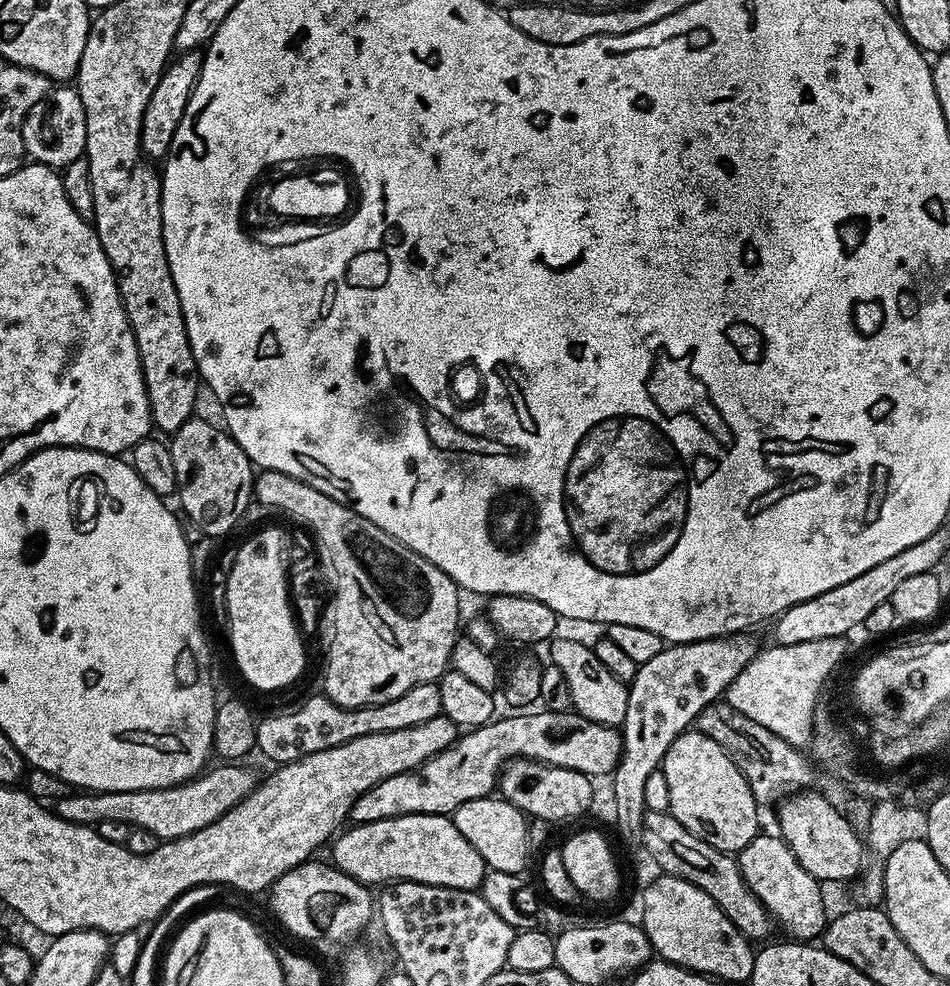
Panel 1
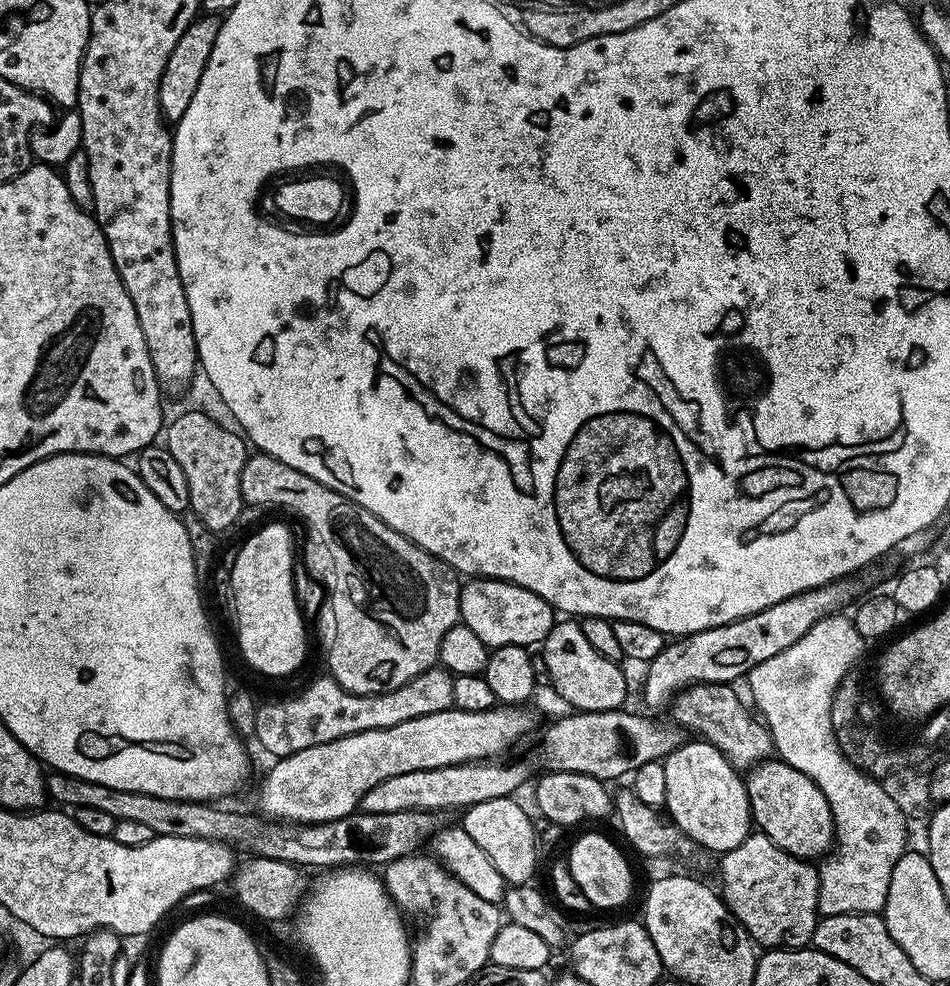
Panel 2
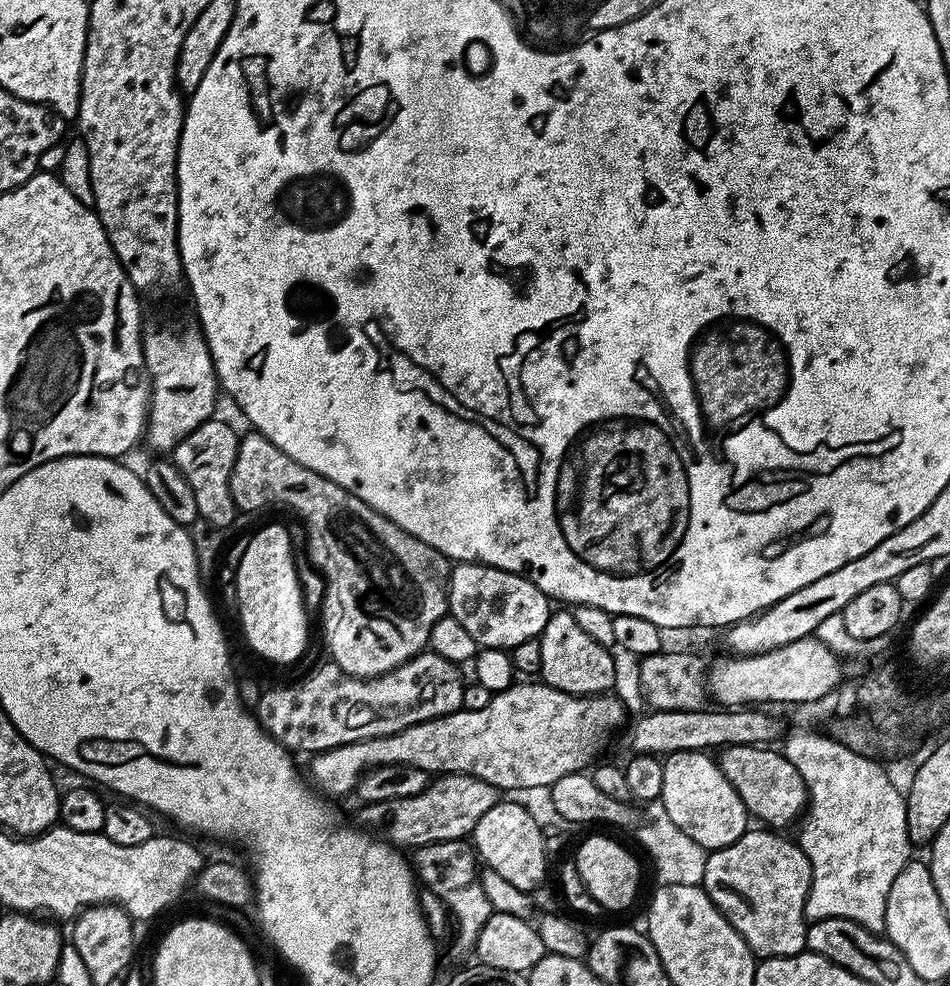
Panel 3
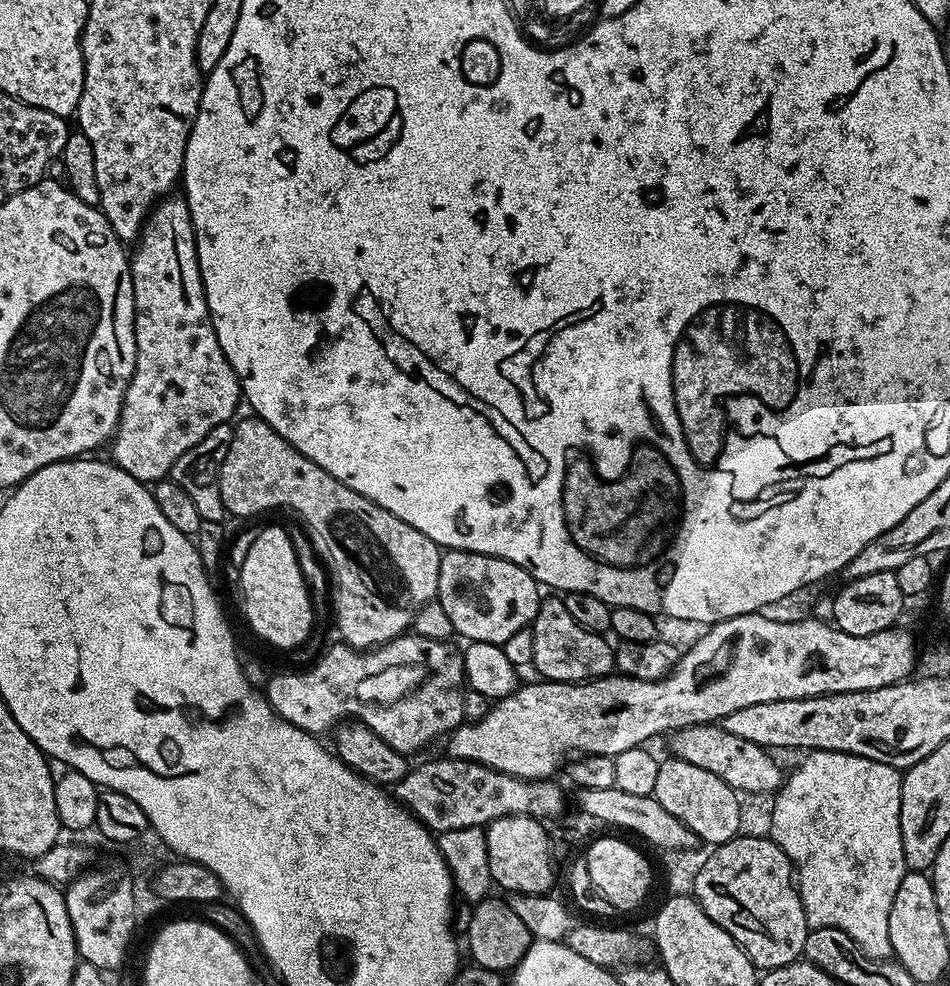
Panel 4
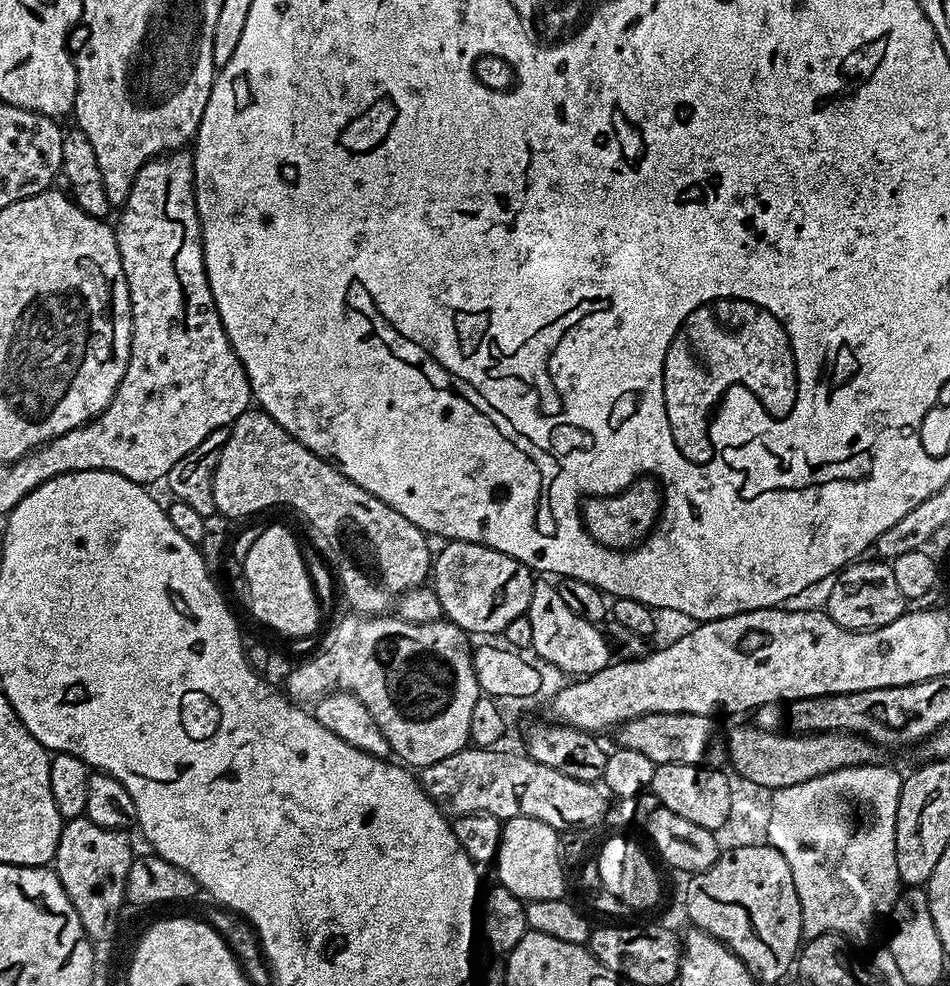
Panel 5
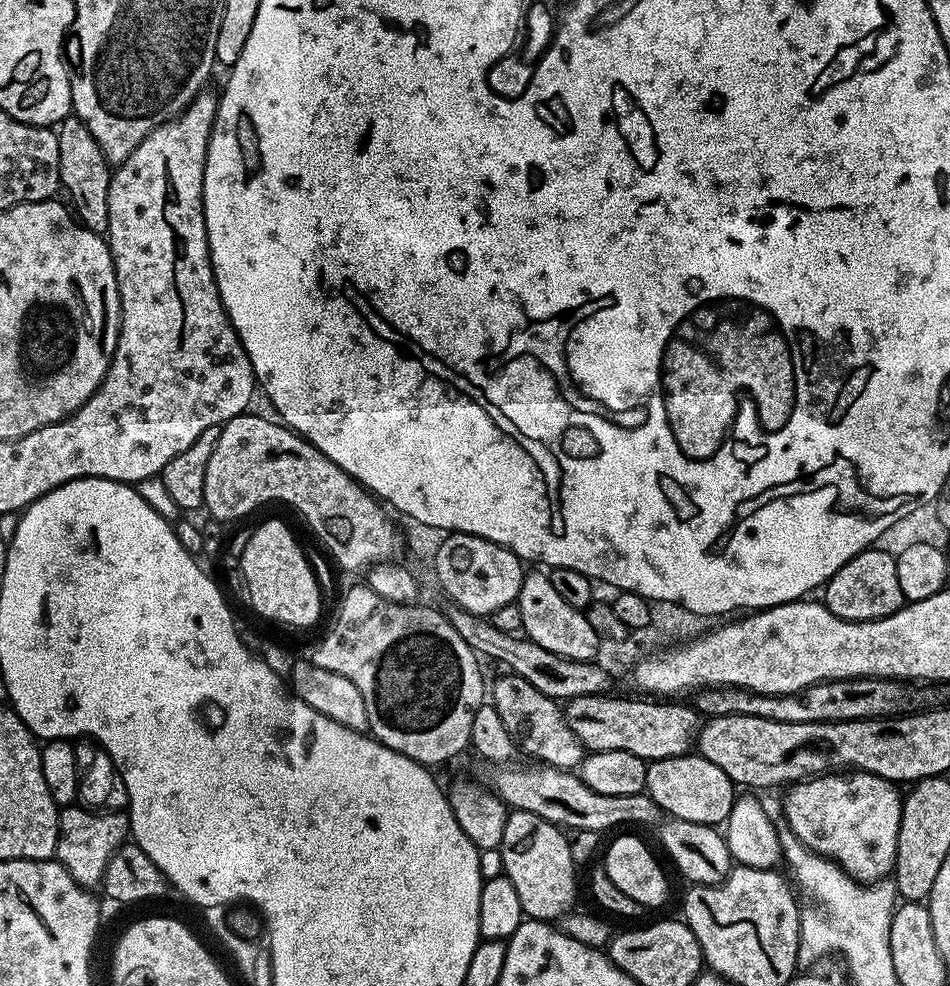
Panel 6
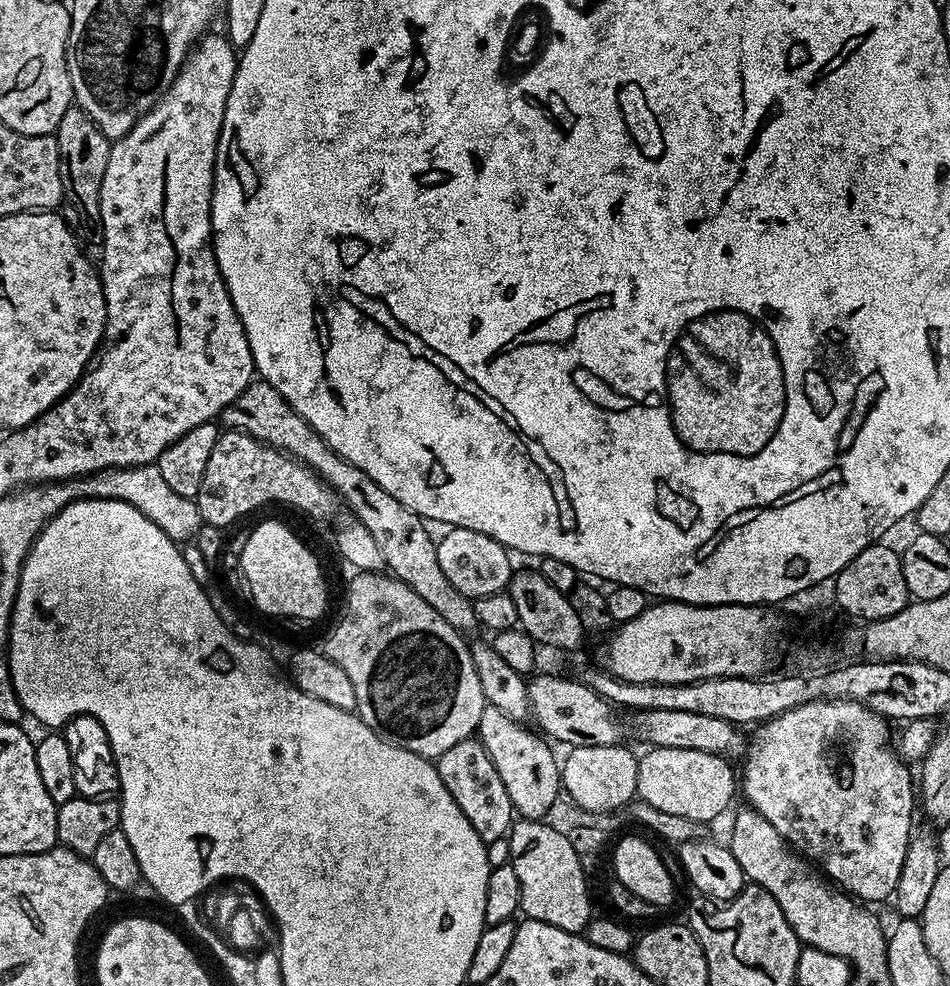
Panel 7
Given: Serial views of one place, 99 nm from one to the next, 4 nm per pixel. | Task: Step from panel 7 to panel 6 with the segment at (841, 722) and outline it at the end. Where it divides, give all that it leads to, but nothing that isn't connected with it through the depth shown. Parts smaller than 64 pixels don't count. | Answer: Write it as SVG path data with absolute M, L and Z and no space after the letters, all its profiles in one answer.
M844 770L839 774L829 774L826 776L814 776L811 780L802 780L798 784L793 784L787 789L788 792L784 796L784 820L787 831L793 832L811 852L816 852L820 856L825 856L826 859L832 860L842 869L847 876L853 876L855 880L861 884L873 885L877 880L885 879L895 869L896 866L896 851L898 850L898 826L902 822L902 792L893 781L886 778L878 778L869 772L857 772L855 770Z

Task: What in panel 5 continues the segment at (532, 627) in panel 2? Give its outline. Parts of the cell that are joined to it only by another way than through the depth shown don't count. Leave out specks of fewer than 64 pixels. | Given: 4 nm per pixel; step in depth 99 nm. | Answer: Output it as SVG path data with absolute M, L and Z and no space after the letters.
M465 540L447 541L444 548L435 553L433 566L430 570L431 585L438 594L442 604L444 616L465 632L474 635L502 634L506 626L519 616L525 615L530 606L530 594L534 583L534 573L531 568L520 564L510 554L502 554L498 550L486 547L484 544L470 543Z

